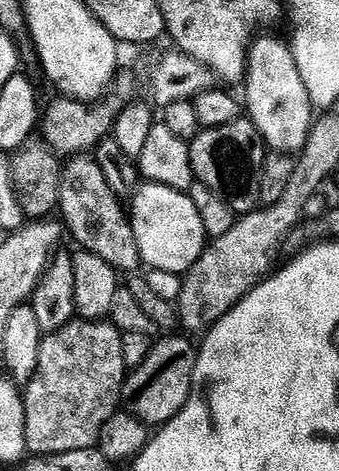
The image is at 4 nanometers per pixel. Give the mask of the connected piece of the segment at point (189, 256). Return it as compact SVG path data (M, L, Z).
M143 182L129 200L128 218L136 233L142 262L149 269L164 269L164 273L185 276L206 248L208 236L204 221L200 221L200 213L196 213L196 205L192 205L187 192L177 191L168 185Z

